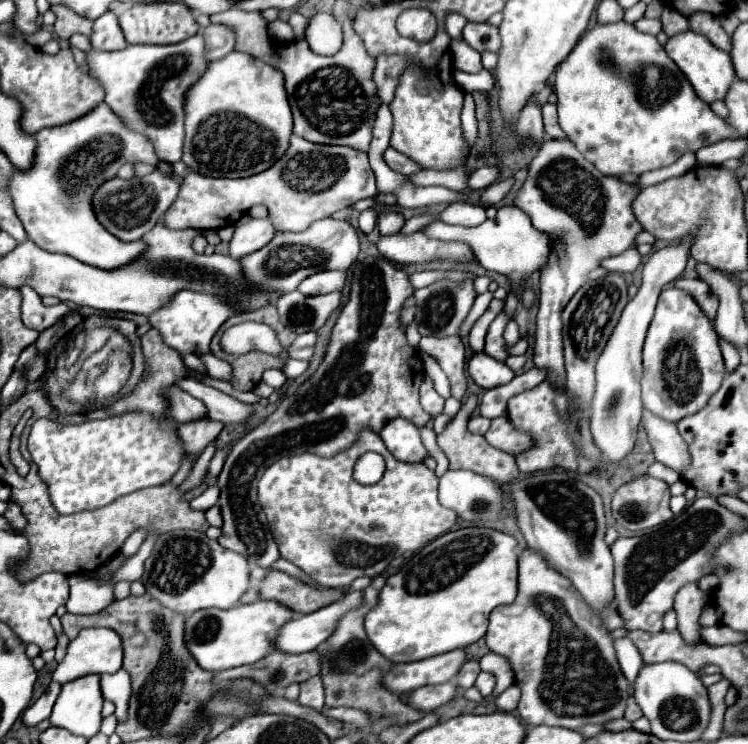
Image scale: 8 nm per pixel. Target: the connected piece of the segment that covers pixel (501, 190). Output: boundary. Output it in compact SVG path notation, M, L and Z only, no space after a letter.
M503 180L503 182L495 182L495 184L491 184L491 186L487 186L483 192L481 192L481 196L479 196L479 206L495 206L507 192L509 192L509 188L511 188L511 182L509 180Z

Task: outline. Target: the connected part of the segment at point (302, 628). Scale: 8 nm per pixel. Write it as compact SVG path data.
M351 590L339 602L333 602L313 614L303 614L301 618L291 620L277 634L275 648L283 652L293 652L293 654L315 650L321 642L325 642L335 632L339 620L347 612L357 610L363 602L365 602L363 592Z

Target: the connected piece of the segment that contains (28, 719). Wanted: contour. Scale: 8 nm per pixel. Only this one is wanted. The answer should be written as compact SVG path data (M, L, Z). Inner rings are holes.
M51 682L49 688L47 688L47 692L45 692L35 704L31 704L31 706L25 710L23 722L25 722L27 726L37 726L41 720L49 718L51 708L53 708L59 692L61 692L61 684L59 684L59 682Z

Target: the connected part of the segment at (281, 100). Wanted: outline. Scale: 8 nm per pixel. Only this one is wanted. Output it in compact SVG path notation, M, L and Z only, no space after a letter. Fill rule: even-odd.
M231 52L221 60L211 62L205 76L189 90L185 102L185 148L183 162L203 176L213 178L247 178L271 168L289 148L289 138L293 134L293 114L287 100L283 72L245 54Z

